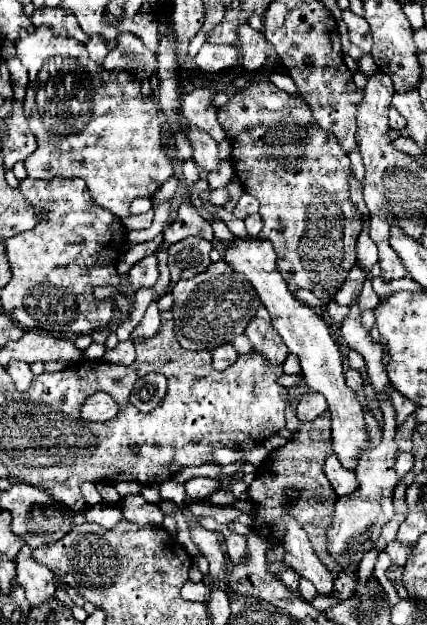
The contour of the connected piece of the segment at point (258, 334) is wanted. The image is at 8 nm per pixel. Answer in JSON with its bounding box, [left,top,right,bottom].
[244,306,290,366]

